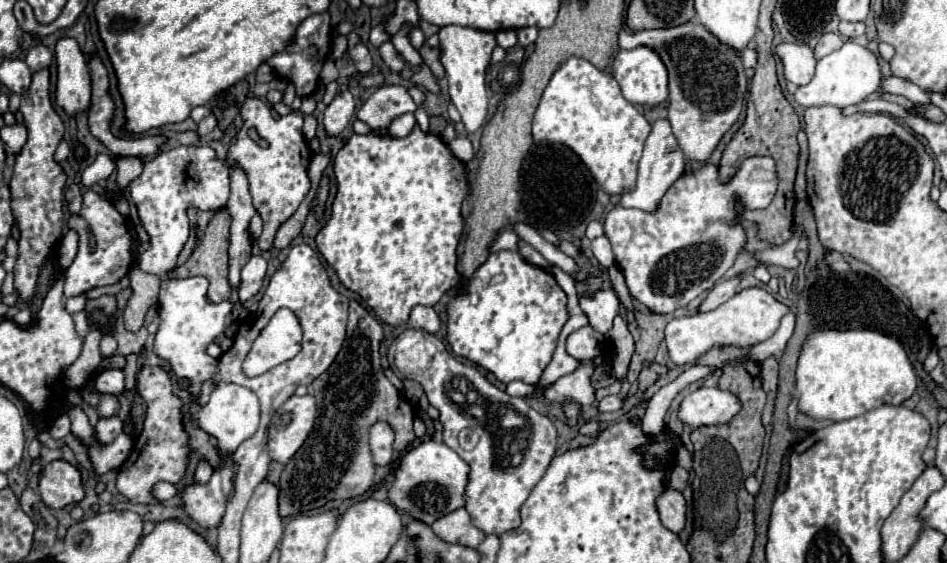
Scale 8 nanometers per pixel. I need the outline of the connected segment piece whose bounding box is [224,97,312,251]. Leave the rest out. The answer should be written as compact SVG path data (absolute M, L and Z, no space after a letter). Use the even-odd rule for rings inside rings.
M250 97L244 101L240 115L244 119L244 125L236 141L230 145L224 161L226 165L236 165L244 169L244 173L250 179L252 203L264 219L264 231L262 231L262 237L258 239L258 245L262 251L268 251L272 247L278 227L296 211L296 207L300 205L300 201L310 189L310 179L306 175L306 169L312 159L312 149L304 139L304 133L302 133L304 117L298 111L292 111L280 119L274 119L264 101L260 101L258 97ZM252 127L258 131L258 137L268 143L266 147L260 147L256 141L248 137L248 129Z

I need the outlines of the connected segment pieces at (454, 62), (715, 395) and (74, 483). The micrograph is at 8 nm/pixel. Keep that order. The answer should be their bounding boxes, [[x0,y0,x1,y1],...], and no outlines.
[[438,25,496,133],[678,387,740,429],[40,461,84,509]]

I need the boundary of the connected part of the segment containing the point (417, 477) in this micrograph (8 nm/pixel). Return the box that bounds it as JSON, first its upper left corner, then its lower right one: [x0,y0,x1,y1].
[388,439,468,525]

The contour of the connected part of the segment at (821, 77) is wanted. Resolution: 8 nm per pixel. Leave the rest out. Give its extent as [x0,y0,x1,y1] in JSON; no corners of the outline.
[794,41,880,109]

